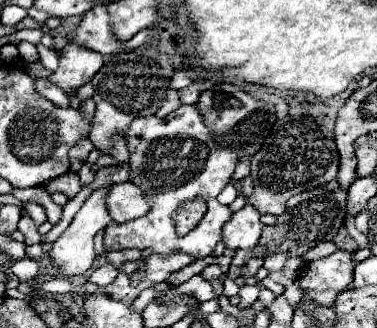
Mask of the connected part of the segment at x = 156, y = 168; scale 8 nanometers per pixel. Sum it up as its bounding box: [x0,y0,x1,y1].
[105,106,239,258]

